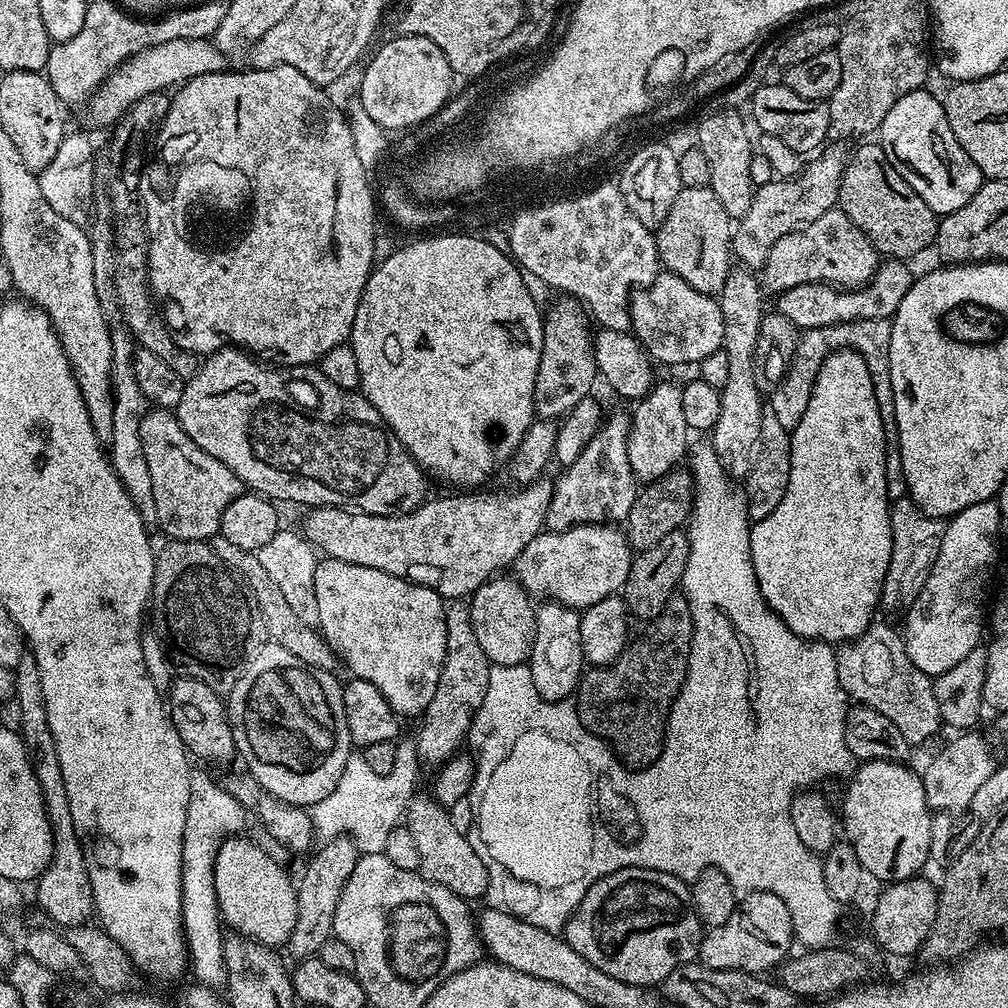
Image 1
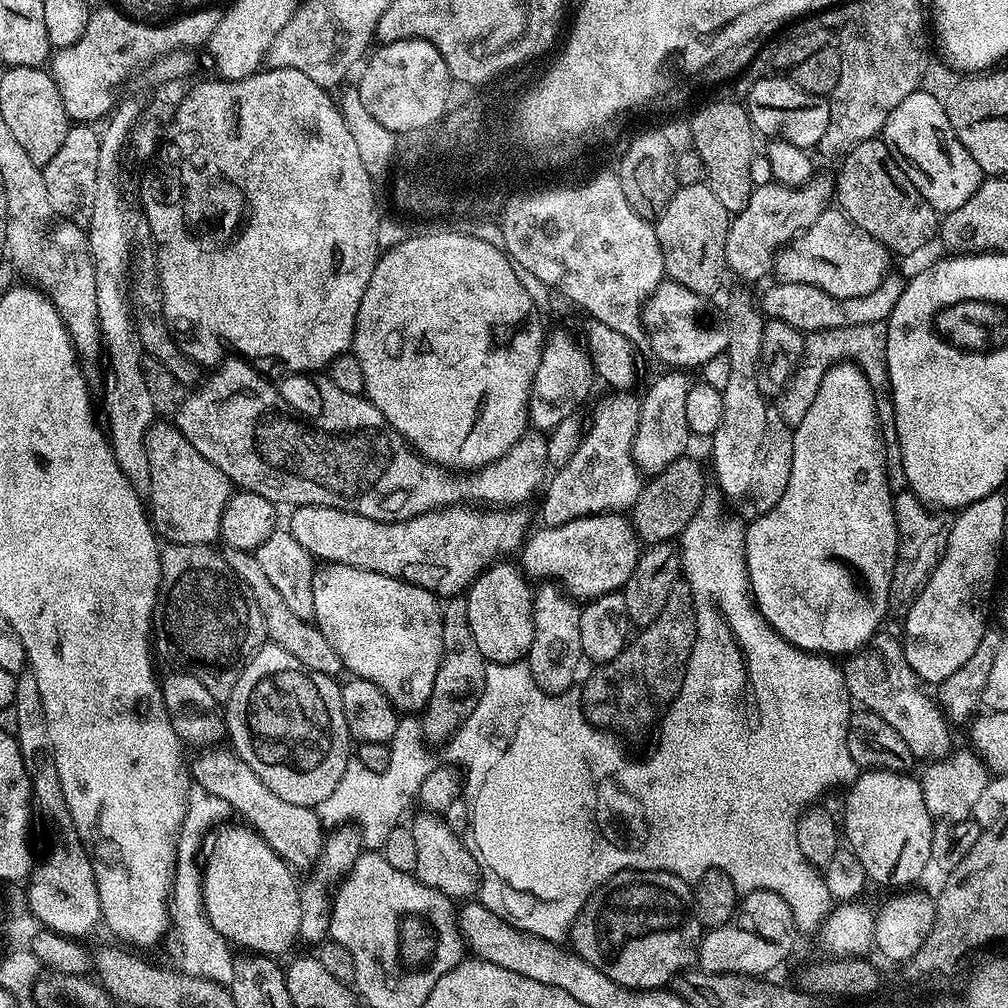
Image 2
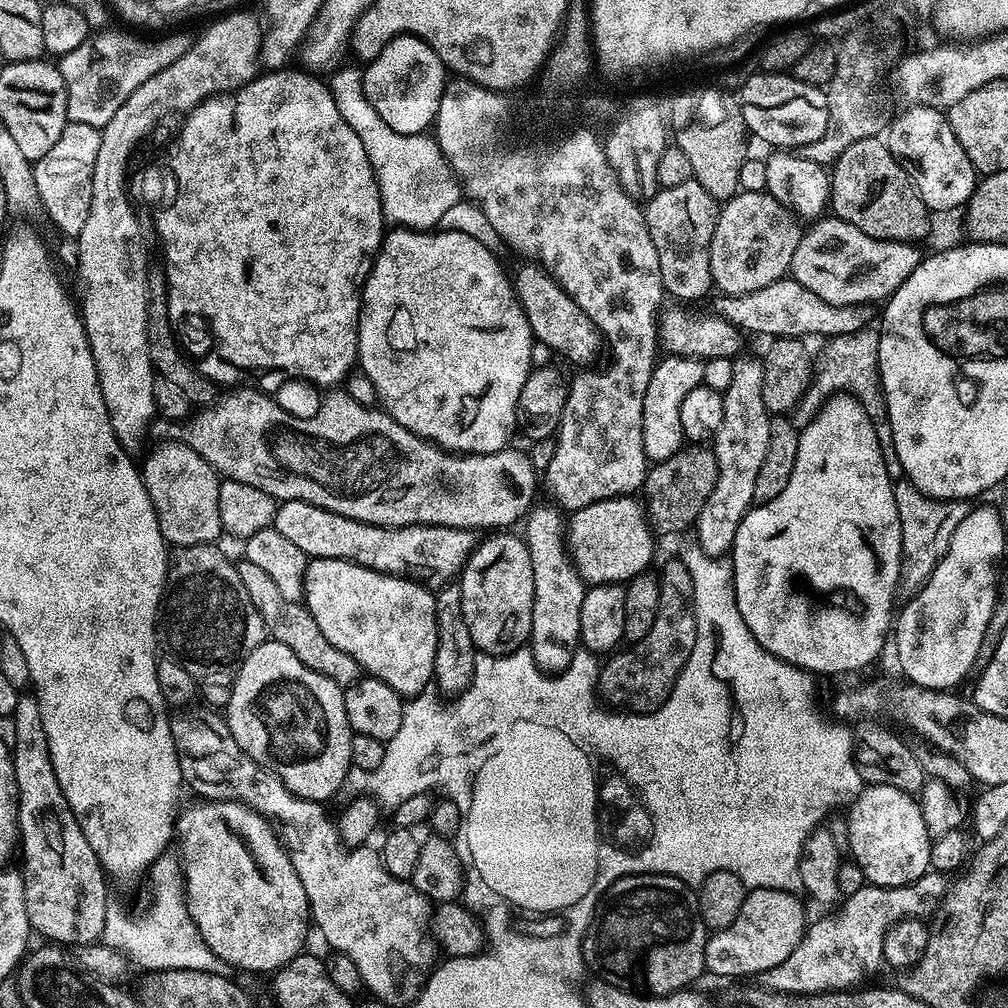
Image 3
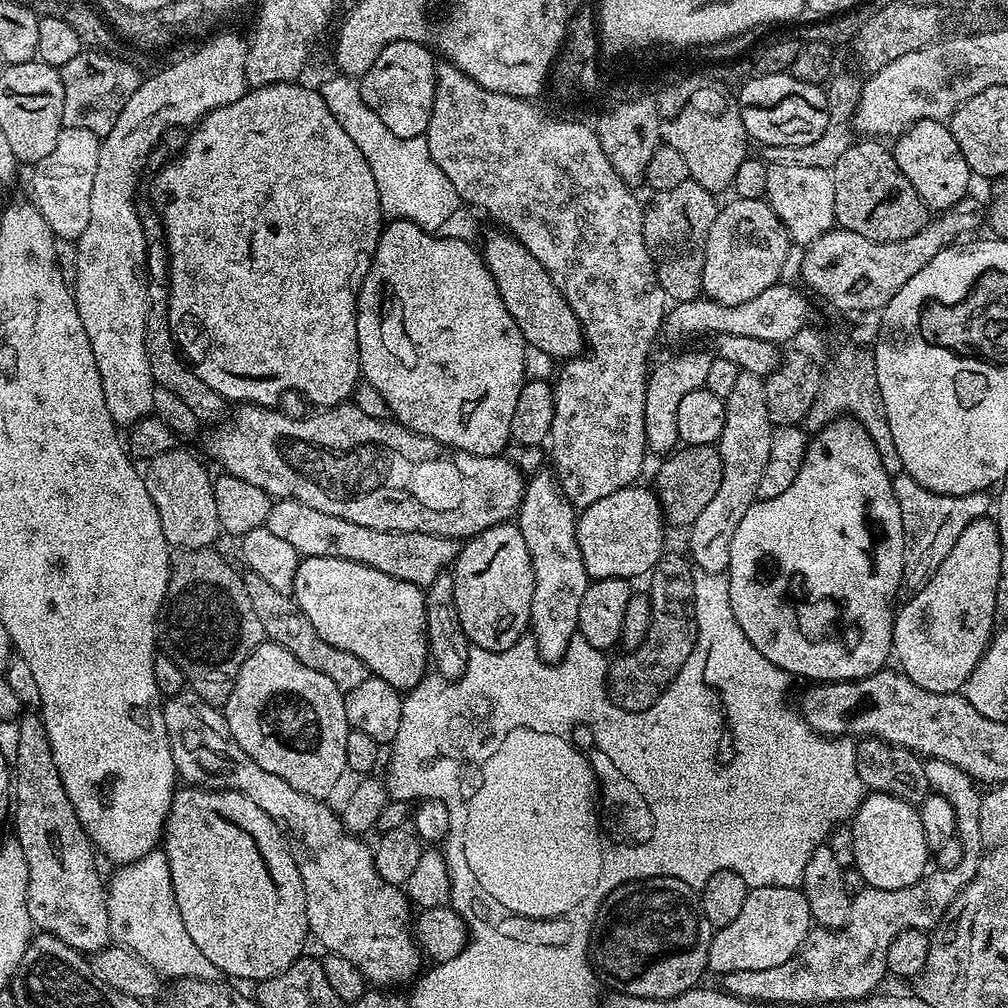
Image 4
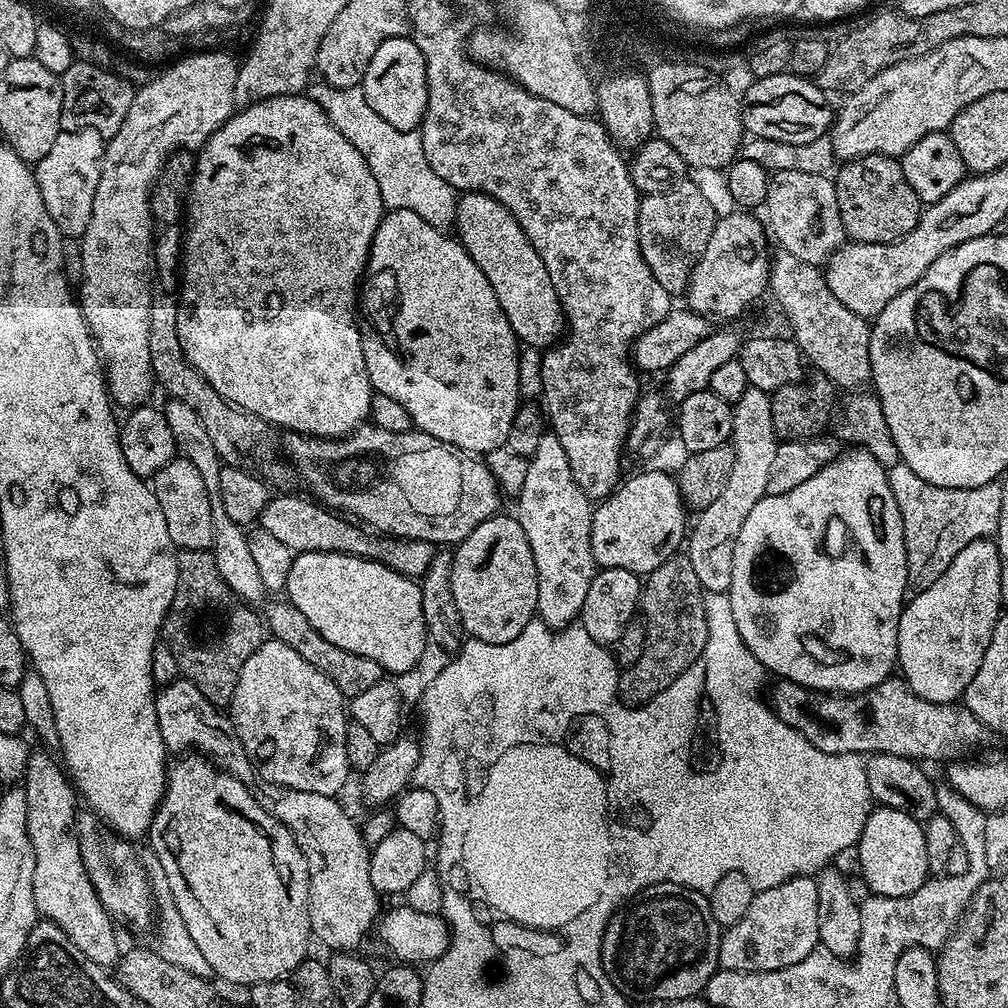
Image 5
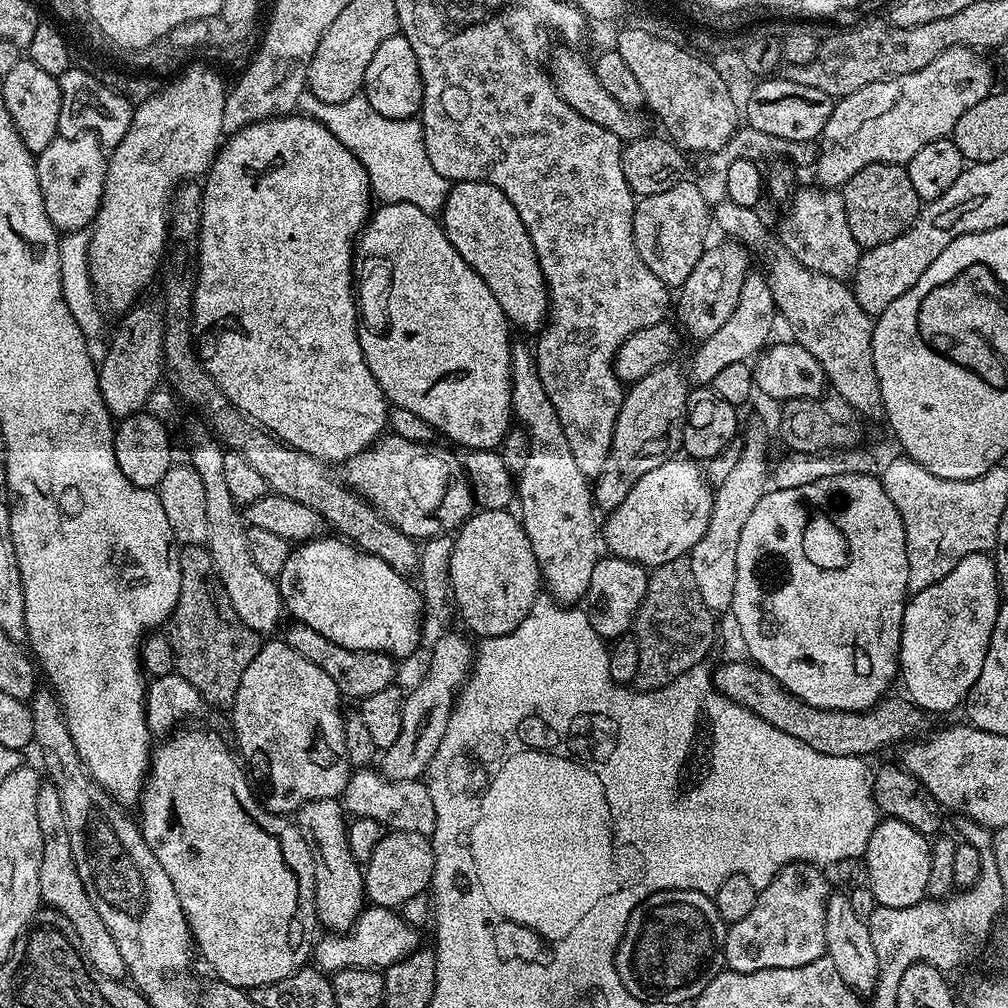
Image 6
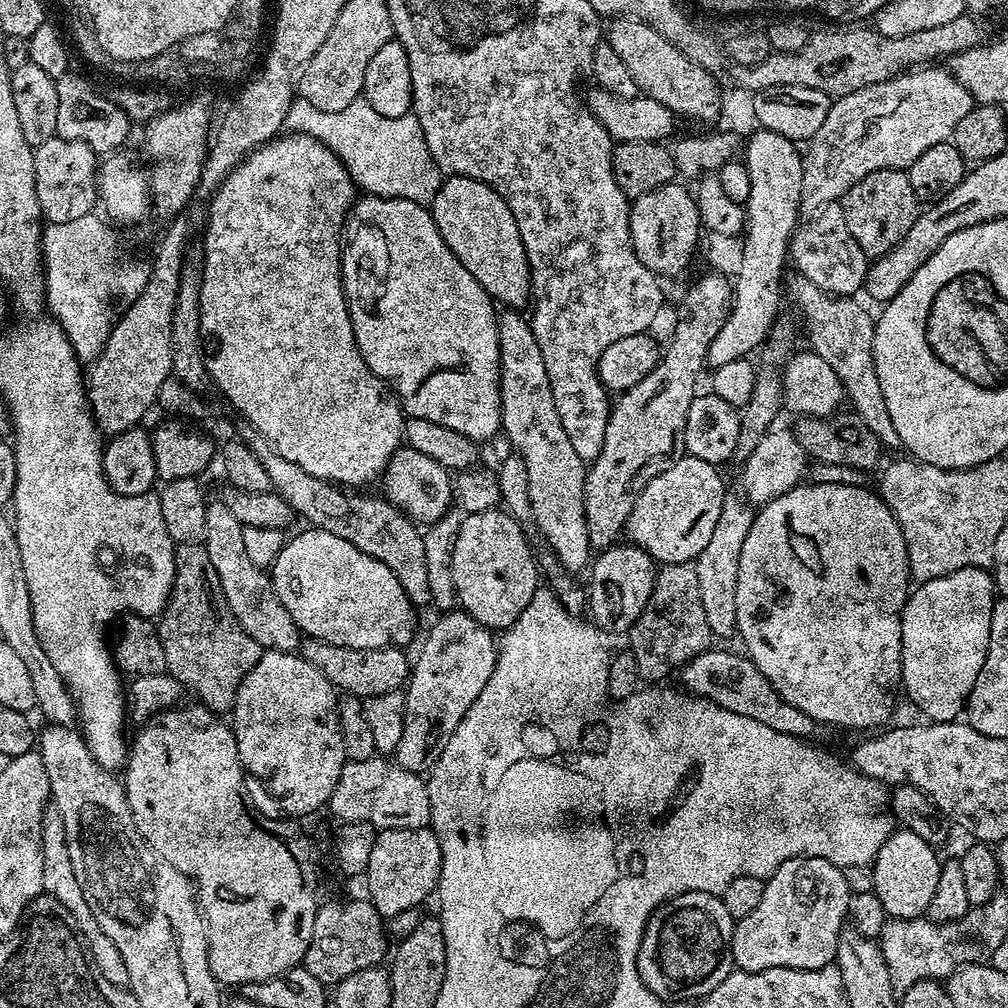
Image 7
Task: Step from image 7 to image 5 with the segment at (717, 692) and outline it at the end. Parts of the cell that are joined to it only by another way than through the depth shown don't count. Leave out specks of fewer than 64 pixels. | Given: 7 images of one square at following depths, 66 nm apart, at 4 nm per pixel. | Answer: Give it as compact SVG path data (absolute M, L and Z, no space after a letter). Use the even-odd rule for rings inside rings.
M889 678L883 680L878 686L874 686L865 692L855 694L818 694L813 688L807 688L801 684L795 684L789 680L777 679L772 688L772 700L770 707L773 714L786 726L798 730L806 742L810 742L818 750L826 754L898 754L906 756L910 760L925 762L924 760L944 760L952 762L957 758L968 754L971 748L976 748L986 737L986 729L982 721L974 718L970 710L963 703L953 702L939 704L938 702L926 702L903 678Z

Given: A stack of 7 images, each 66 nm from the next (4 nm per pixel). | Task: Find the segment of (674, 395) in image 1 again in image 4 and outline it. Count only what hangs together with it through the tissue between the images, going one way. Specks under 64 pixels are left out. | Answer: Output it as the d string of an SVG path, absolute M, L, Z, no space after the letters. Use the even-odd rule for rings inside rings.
M680 352L648 373L646 386L646 414L644 415L644 443L649 449L668 454L680 444L678 434L678 405L690 390L704 387L712 356L704 352Z

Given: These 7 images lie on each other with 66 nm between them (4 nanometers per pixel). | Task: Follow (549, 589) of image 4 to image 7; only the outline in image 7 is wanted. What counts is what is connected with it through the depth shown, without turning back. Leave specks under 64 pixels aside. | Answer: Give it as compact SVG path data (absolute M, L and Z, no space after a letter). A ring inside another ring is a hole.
M504 310L499 313L496 325L498 326L498 346L500 347L500 426L503 435L508 435L508 440L513 444L515 451L526 462L526 475L530 477L530 506L532 507L532 520L538 531L544 535L543 543L556 553L560 565L568 569L569 573L580 574L580 571L589 567L594 556L594 549L590 542L590 534L584 513L584 473L586 462L578 458L574 446L570 446L570 438L566 438L566 430L562 430L562 418L558 418L558 406L554 406L554 394L550 390L550 378L546 374L546 362L542 362L542 350L538 350L538 341L534 339L534 330L529 317L520 310Z

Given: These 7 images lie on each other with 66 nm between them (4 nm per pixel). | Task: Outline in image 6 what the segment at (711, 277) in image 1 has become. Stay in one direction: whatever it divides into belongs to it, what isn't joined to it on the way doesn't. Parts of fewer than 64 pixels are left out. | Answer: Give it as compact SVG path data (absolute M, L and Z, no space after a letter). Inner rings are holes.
M680 180L678 186L670 186L670 190L662 190L662 194L639 197L632 219L634 246L642 262L646 262L654 278L661 280L669 290L679 289L686 278L690 278L690 270L698 266L698 258L702 258L709 243L710 203L700 193L699 186L690 180Z

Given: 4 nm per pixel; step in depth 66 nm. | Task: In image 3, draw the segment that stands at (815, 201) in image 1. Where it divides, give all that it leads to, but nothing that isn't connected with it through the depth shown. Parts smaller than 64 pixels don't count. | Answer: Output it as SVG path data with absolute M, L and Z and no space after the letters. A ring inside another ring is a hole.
M741 190L723 201L716 217L716 229L712 239L712 283L717 289L721 288L724 291L725 297L762 290L762 286L770 286L770 282L785 279L789 275L794 250L798 250L802 227L800 228L801 221L795 215L780 216L780 212L782 205L767 190L762 192Z

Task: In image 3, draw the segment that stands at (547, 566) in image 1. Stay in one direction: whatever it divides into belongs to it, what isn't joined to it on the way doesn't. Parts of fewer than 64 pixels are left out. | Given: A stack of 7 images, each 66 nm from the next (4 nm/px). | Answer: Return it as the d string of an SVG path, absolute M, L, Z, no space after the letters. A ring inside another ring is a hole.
M615 496L571 513L566 524L566 547L576 573L585 585L624 584L643 573L652 560L652 538L645 509L639 499Z

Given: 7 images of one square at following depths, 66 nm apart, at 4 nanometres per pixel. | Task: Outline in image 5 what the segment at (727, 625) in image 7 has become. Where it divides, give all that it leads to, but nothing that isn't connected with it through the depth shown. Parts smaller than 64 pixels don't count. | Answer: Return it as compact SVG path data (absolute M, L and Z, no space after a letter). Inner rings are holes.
M750 388L732 405L732 438L734 464L730 468L729 481L710 506L699 509L697 518L690 528L686 540L686 555L694 565L694 574L698 574L698 582L705 593L727 593L734 570L734 542L738 538L738 530L742 530L742 522L746 522L746 514L758 506L763 496L768 495L766 481L770 478L770 465L774 463L774 454L778 443L778 433L774 430L774 418L770 410L772 401L769 393Z

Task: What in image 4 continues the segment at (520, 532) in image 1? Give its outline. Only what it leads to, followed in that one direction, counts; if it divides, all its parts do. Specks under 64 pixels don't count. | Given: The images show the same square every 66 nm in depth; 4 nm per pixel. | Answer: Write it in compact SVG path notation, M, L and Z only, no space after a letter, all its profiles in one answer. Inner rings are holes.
M277 499L268 515L266 527L270 534L290 542L301 557L342 558L358 562L425 590L439 576L445 575L447 568L444 567L447 564L449 567L458 555L458 544L453 537L425 532L370 530L370 526L358 526L358 522L350 522L334 514L322 514L322 510L314 510L314 506L306 506L297 500Z

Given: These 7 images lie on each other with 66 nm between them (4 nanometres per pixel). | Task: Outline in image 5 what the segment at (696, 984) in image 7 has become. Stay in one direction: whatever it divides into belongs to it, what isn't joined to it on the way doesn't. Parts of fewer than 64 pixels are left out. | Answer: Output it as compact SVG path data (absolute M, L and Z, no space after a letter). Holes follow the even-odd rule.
M655 884L621 904L620 907L617 908L615 914L608 919L608 925L604 931L602 946L600 947L600 964L606 970L610 982L614 982L614 986L618 991L623 992L625 997L632 999L633 996L637 1002L646 1000L691 1000L699 997L701 993L703 993L706 982L710 982L710 978L720 968L721 935L722 929L710 910L708 898L705 893L690 890L684 887L683 884Z

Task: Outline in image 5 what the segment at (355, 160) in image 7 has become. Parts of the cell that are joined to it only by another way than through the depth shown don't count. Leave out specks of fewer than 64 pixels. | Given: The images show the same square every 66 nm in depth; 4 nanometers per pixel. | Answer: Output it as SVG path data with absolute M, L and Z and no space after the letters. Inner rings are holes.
M316 82L311 85L310 95L320 103L330 122L342 130L342 135L354 145L354 150L366 158L366 166L370 166L370 174L374 174L374 182L378 182L385 209L414 210L418 218L441 230L455 221L457 189L452 188L446 178L438 178L430 162L426 162L419 131L403 132L390 126L386 118L378 118L378 114L370 110L370 102L366 102L363 87L360 86L335 88Z

